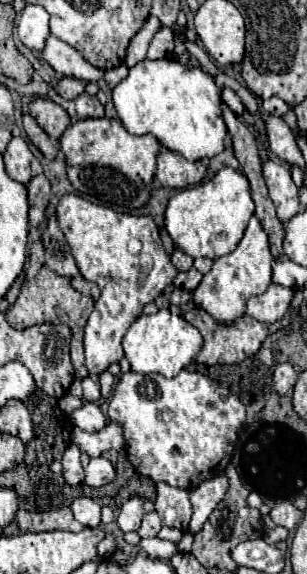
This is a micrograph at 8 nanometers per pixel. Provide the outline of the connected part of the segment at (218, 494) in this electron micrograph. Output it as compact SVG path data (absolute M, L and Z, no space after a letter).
M220 474L216 478L204 480L200 486L190 490L190 502L192 502L194 514L192 514L188 530L192 534L196 534L204 526L204 522L208 520L208 516L212 514L216 504L224 498L226 488L228 488L228 480L226 480L226 476Z

